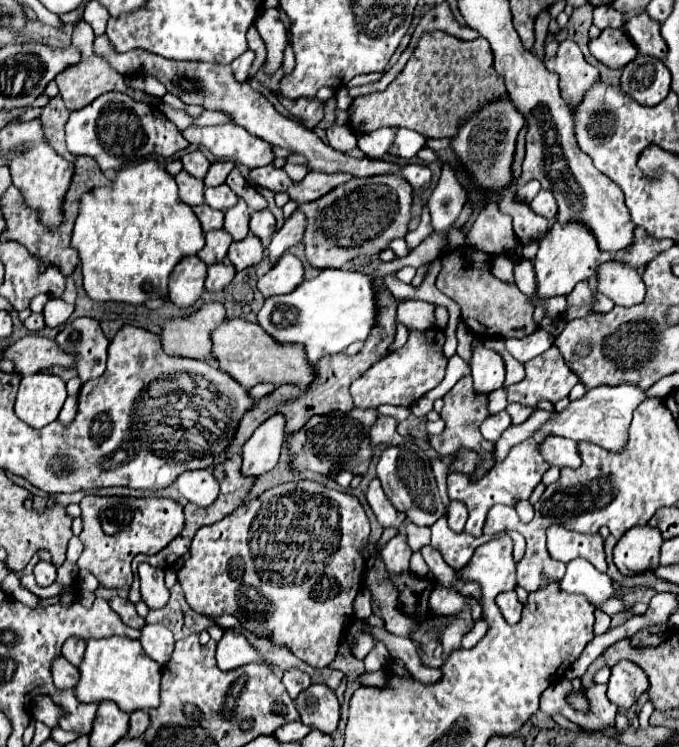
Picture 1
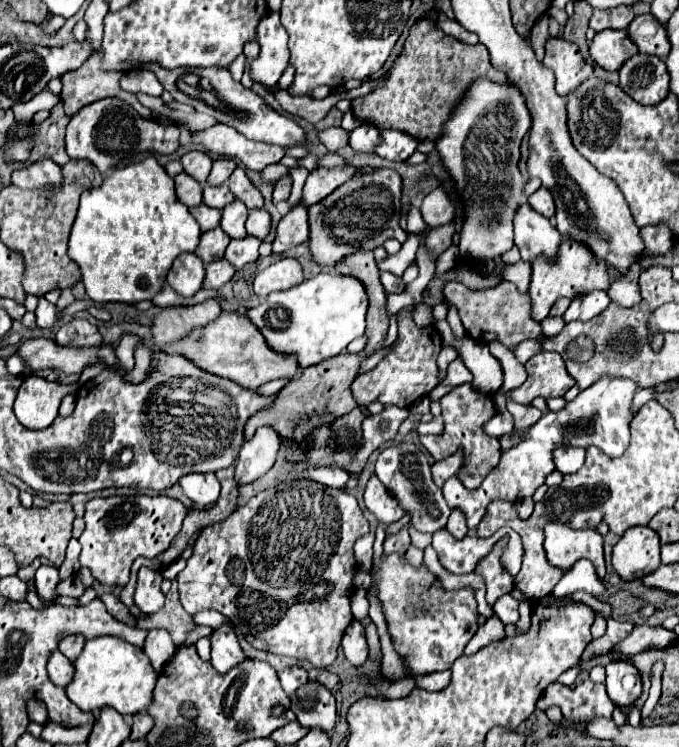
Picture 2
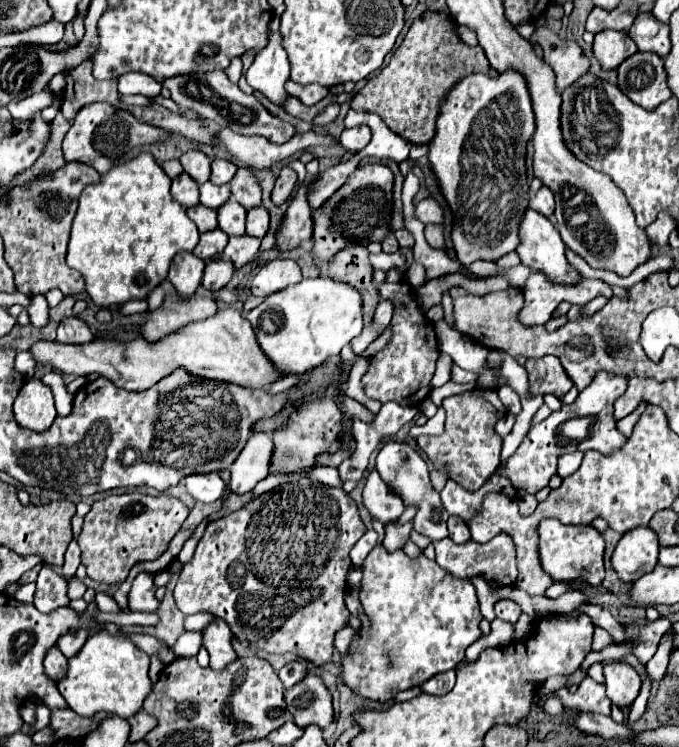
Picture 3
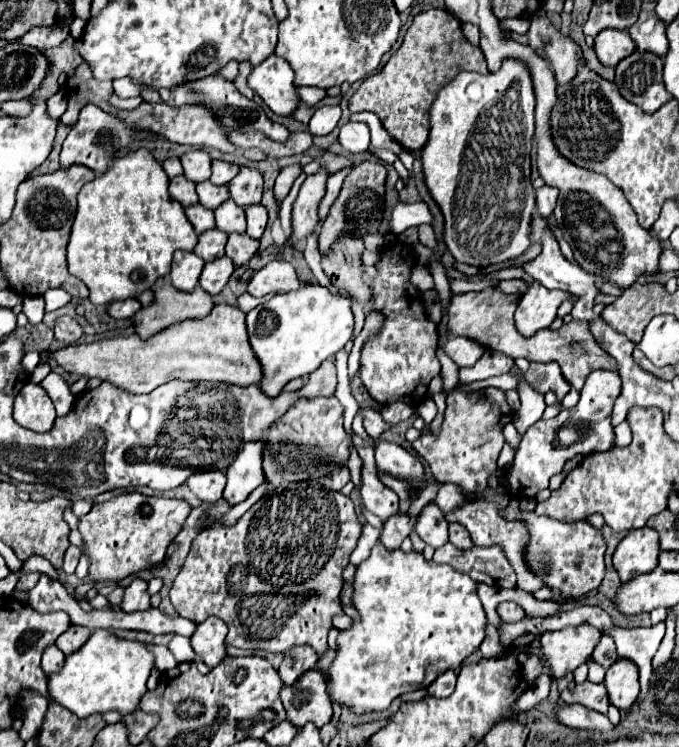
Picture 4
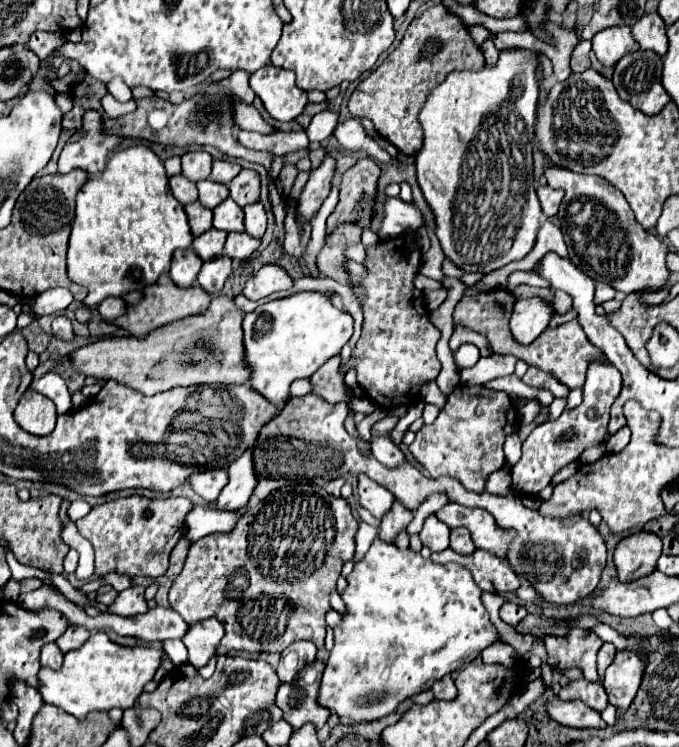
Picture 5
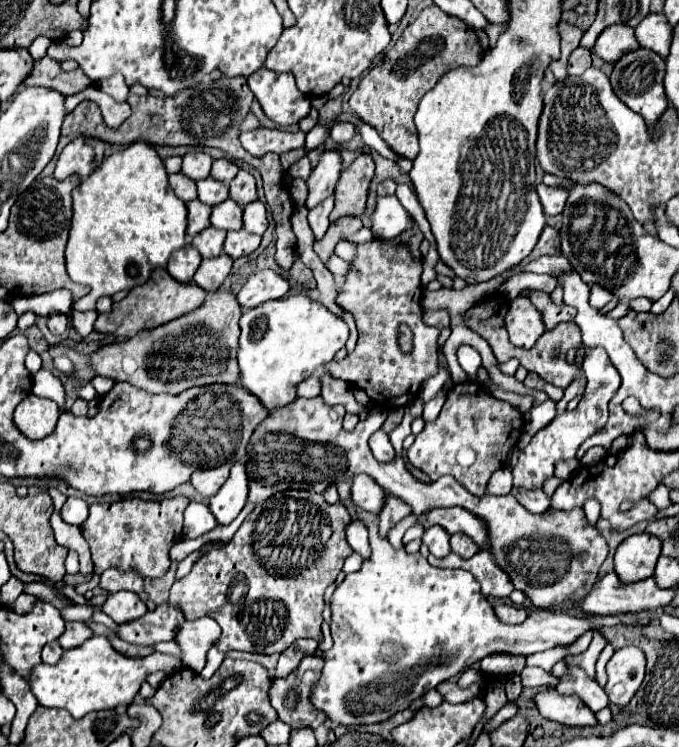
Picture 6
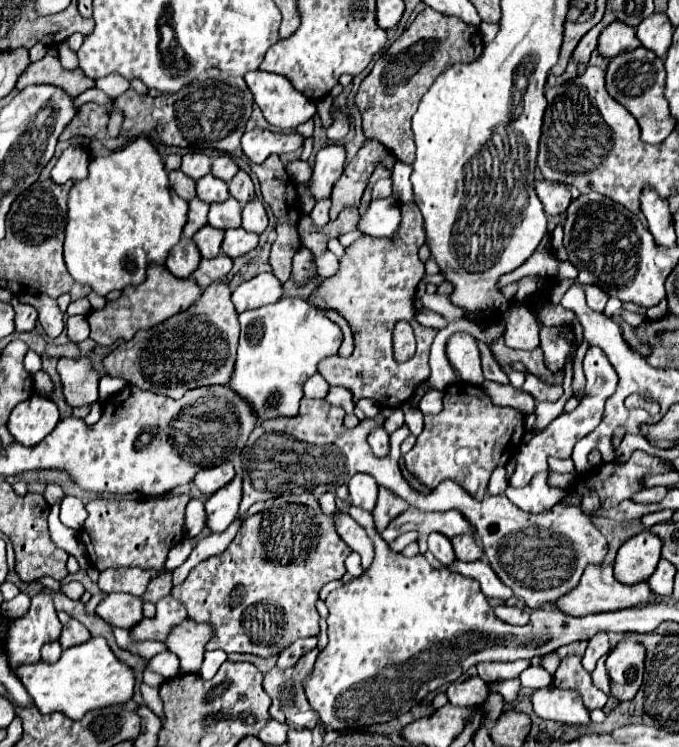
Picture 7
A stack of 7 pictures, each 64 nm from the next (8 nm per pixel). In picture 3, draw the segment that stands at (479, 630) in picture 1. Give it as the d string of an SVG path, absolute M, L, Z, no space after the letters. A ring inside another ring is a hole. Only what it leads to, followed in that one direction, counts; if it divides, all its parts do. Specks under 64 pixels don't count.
M494 618L490 622L490 634L482 634L474 644L468 646L466 660L476 660L476 656L486 646L502 646L502 644L510 644L512 640L514 640L514 626L508 622L502 622L500 618Z

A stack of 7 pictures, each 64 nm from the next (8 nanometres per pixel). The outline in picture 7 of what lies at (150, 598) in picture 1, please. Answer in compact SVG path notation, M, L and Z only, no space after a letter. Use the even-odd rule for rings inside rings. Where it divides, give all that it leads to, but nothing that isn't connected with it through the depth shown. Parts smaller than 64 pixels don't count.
M108 594L96 608L96 614L104 618L108 624L118 628L132 628L132 624L138 624L142 614L142 598L132 594Z

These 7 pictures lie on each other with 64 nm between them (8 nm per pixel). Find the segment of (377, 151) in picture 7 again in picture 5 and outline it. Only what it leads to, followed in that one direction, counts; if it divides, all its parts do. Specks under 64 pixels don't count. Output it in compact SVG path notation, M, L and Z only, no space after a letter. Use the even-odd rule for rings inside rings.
M372 158L358 160L344 176L340 184L340 202L328 216L326 236L330 236L340 224L358 224L362 230L370 230L372 208L376 202L376 188L382 170Z

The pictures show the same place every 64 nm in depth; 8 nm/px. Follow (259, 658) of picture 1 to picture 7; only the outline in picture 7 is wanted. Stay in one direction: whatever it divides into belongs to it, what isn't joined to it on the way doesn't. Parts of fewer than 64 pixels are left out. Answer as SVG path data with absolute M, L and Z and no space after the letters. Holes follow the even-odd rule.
M184 620L176 628L172 628L166 646L180 658L182 672L198 672L204 660L206 644L214 636L214 626L194 620Z

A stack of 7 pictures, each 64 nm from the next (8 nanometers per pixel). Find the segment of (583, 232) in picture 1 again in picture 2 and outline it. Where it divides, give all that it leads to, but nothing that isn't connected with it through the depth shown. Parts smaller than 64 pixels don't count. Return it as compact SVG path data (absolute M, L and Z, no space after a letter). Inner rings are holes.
M562 236L562 244L556 252L554 258L548 256L538 256L532 262L532 282L530 282L530 298L532 298L532 318L536 322L544 320L548 316L550 306L566 296L566 298L574 298L576 292L588 294L592 290L606 290L608 288L608 274L606 274L606 262L604 260L596 260L596 254L580 240L572 240L570 236Z

